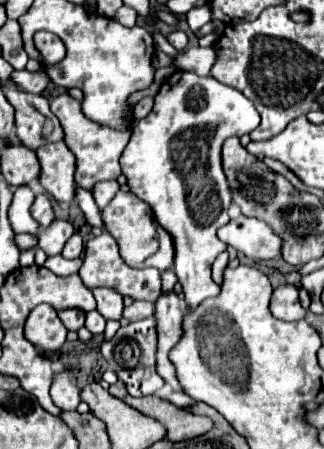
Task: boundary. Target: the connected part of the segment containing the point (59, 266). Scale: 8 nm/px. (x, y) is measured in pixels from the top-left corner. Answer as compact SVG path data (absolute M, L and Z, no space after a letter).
M51 256L51 258L47 258L45 266L47 266L51 272L55 272L57 276L67 276L67 274L79 272L79 268L81 268L81 258L65 260L63 256Z

